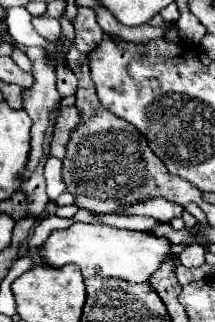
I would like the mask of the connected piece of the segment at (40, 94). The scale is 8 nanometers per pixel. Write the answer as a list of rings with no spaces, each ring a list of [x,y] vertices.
[[[29,46],[29,48],[25,48],[25,54],[29,56],[29,60],[33,62],[33,68],[31,68],[31,74],[33,74],[33,78],[35,78],[35,84],[31,86],[31,88],[27,88],[27,90],[23,90],[21,92],[21,96],[23,96],[23,108],[27,110],[27,114],[31,116],[31,120],[33,120],[33,128],[31,128],[31,164],[27,166],[27,176],[25,176],[25,180],[29,178],[29,174],[37,168],[37,164],[39,164],[39,158],[41,158],[41,150],[43,150],[43,136],[45,136],[45,130],[47,130],[47,126],[49,126],[49,112],[51,112],[51,108],[61,100],[59,98],[59,94],[57,94],[57,90],[55,90],[55,82],[57,82],[57,78],[55,78],[55,70],[53,70],[53,64],[49,62],[49,52],[45,50],[45,48],[39,48],[39,46]]]

